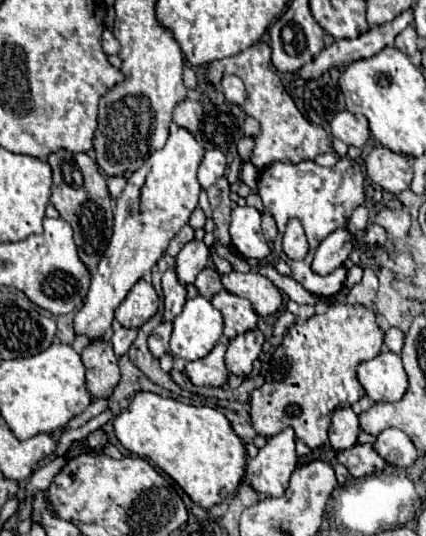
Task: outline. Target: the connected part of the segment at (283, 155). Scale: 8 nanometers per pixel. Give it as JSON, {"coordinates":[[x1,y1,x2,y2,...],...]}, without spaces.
{"coordinates":[[259,42,237,56,211,62,205,72,205,82,213,86,219,84,221,78,227,74,235,74,243,80,247,88,247,100,243,104,243,110,247,116,259,120,261,124,261,136,255,140,255,148,251,152,251,164,259,172,273,166,275,162,299,164,303,160,313,160,317,154,331,150,327,132,321,126,313,126,309,120,305,120,303,114,297,110,293,98,287,94,281,78,271,66,271,52,273,50,267,42]]}

